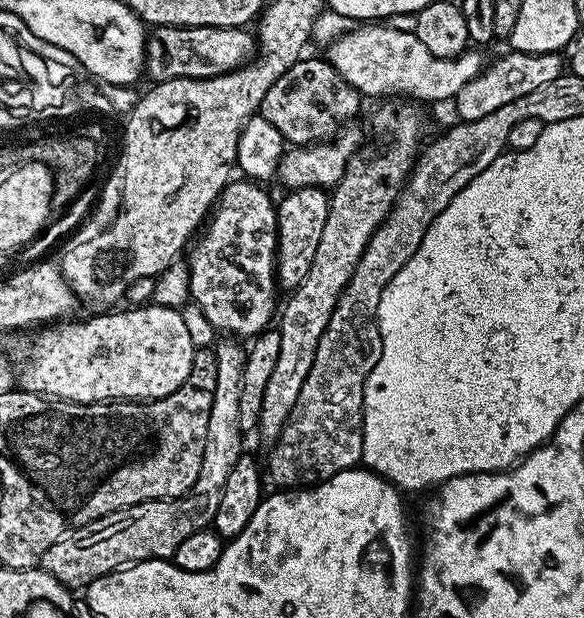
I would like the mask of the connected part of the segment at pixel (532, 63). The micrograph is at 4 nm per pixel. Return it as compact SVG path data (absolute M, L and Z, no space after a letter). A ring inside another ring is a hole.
M506 52L495 66L487 65L481 74L460 88L452 106L458 109L458 118L463 122L480 120L480 116L488 116L488 112L496 112L496 108L504 108L508 100L516 100L532 88L540 88L540 84L548 84L548 80L556 80L564 73L564 58L557 54L520 54Z

